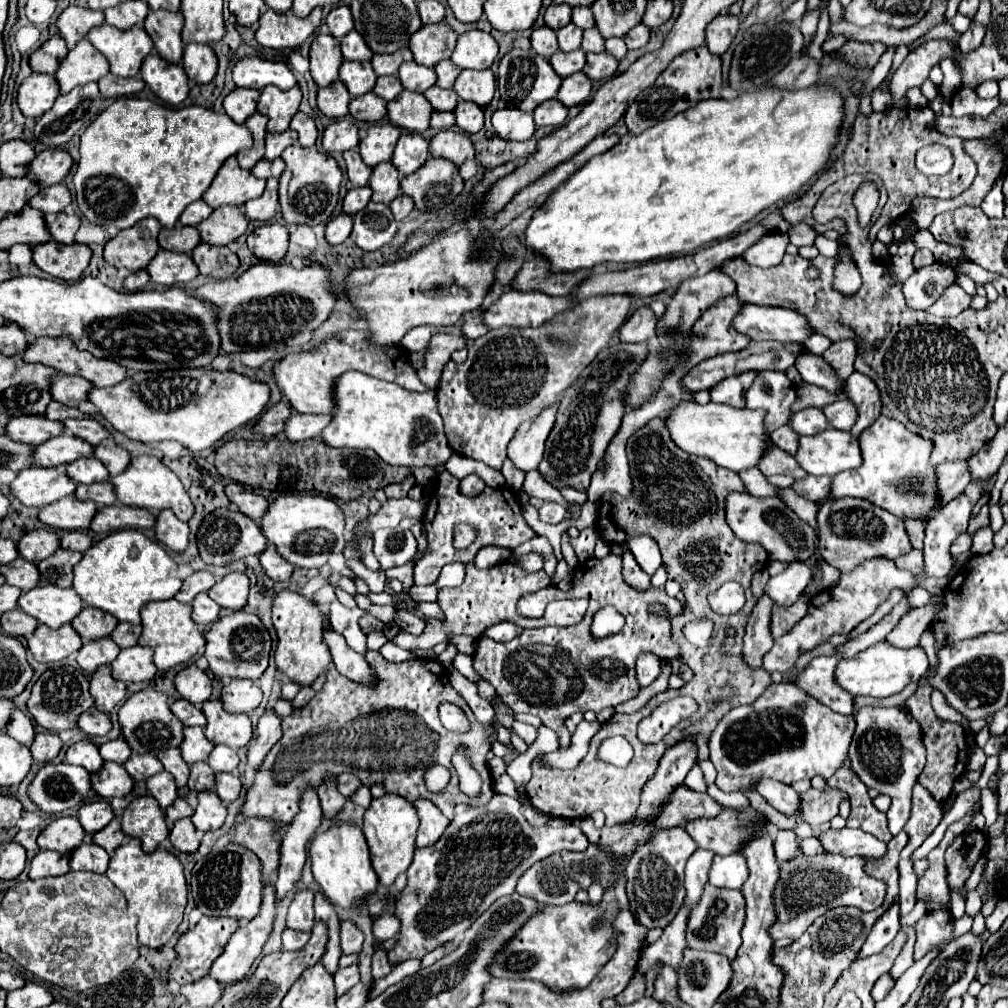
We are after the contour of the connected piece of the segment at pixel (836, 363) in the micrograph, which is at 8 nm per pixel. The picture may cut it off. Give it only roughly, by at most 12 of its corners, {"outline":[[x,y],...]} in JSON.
{"outline":[[837,340],[823,352],[841,380],[853,374],[855,340]]}

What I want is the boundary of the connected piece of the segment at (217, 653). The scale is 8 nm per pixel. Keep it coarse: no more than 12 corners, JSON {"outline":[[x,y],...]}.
{"outline":[[229,612],[207,630],[217,678],[257,680],[271,636],[255,614]]}

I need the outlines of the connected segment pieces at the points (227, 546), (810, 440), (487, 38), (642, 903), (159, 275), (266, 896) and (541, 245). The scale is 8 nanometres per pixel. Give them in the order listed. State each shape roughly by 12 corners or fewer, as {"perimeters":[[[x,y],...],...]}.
{"perimeters":[[[239,508],[203,520],[197,546],[205,564],[227,566],[263,554],[267,538]],[[851,432],[801,436],[795,458],[811,476],[863,464]],[[483,30],[457,38],[451,62],[459,68],[491,68],[499,48]],[[661,828],[627,864],[631,912],[665,928],[685,898],[697,850],[685,828]],[[159,250],[147,272],[173,286],[199,272],[189,254]],[[263,888],[253,920],[241,922],[209,978],[227,986],[247,976],[275,918],[275,888]],[[827,84],[703,100],[591,158],[523,242],[553,272],[691,254],[801,196]]]}

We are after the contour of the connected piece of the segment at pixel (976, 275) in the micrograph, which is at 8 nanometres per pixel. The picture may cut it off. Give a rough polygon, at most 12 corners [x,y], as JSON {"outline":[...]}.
{"outline":[[967,262],[955,268],[977,285],[985,285],[1000,277],[981,266]]}

